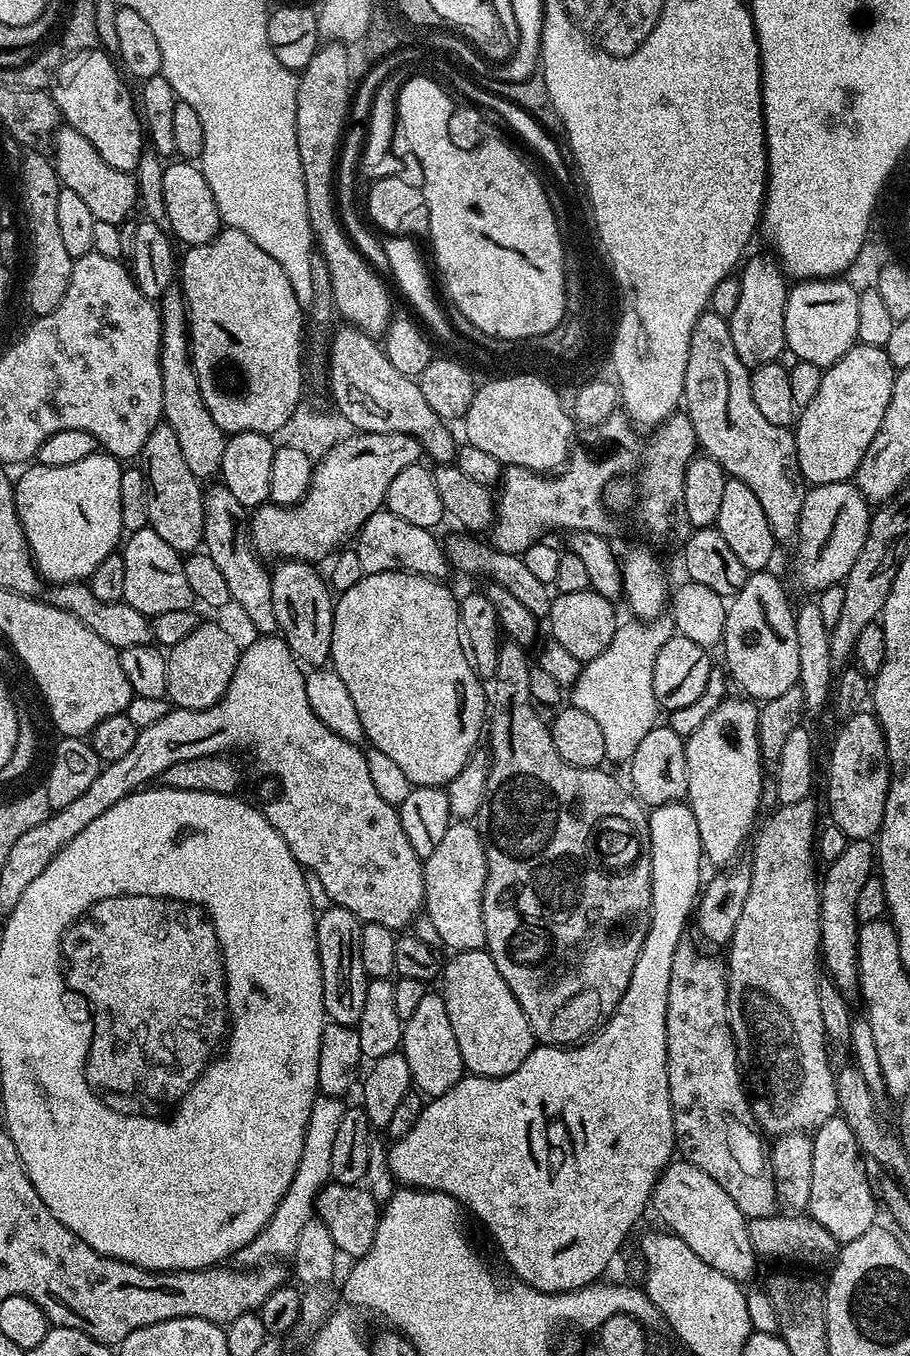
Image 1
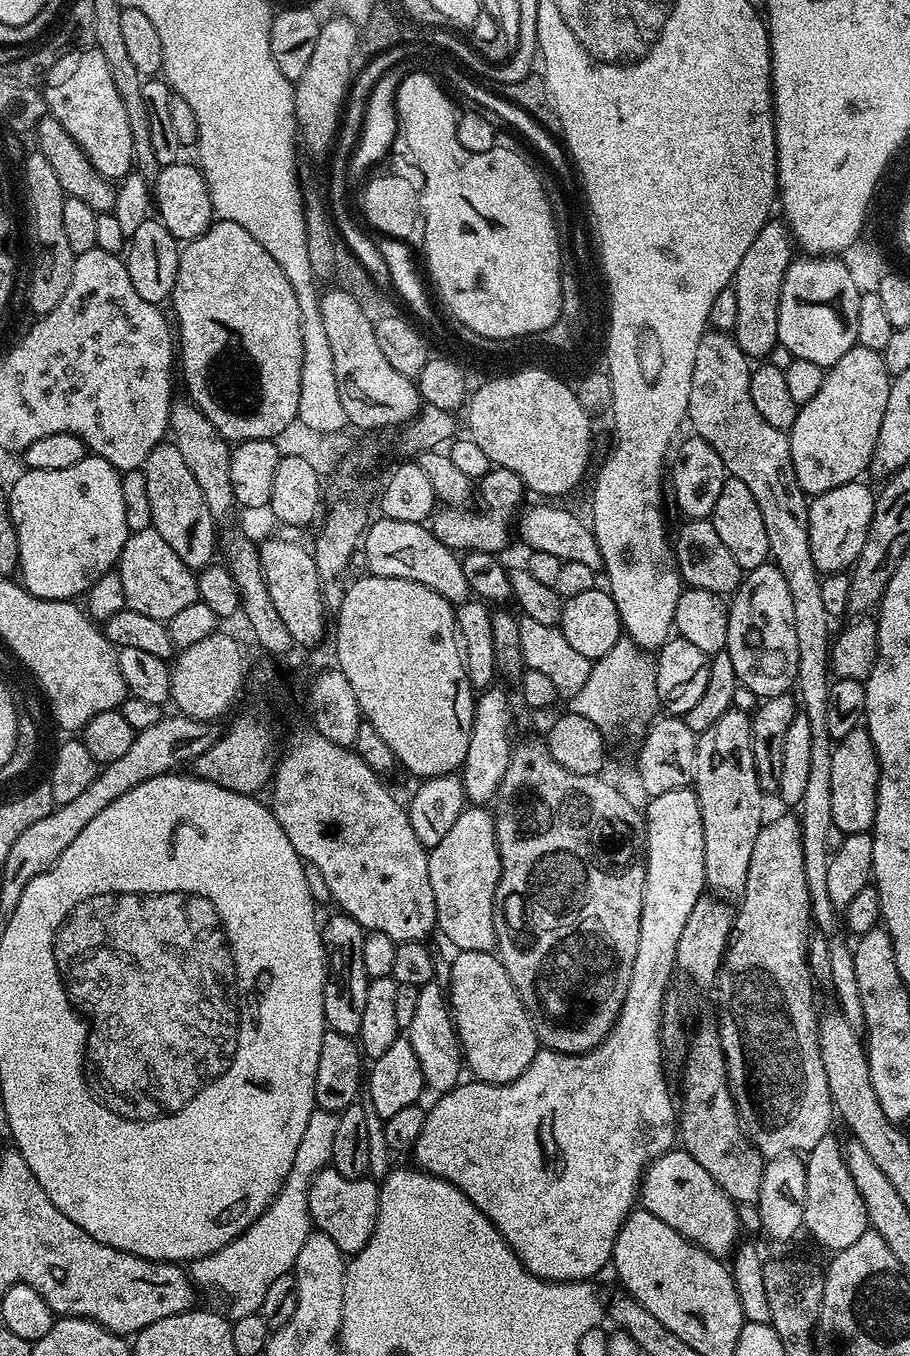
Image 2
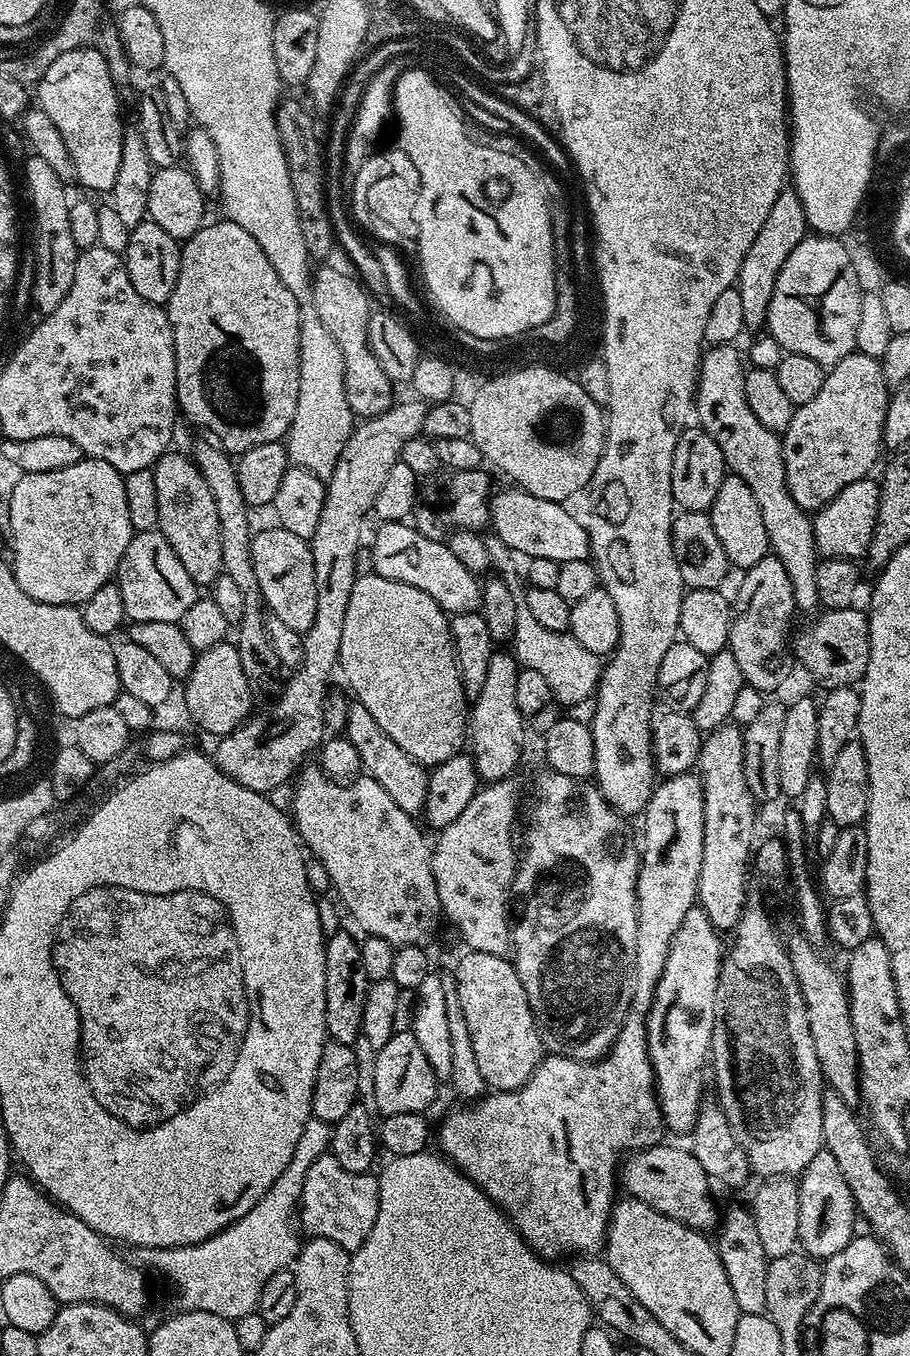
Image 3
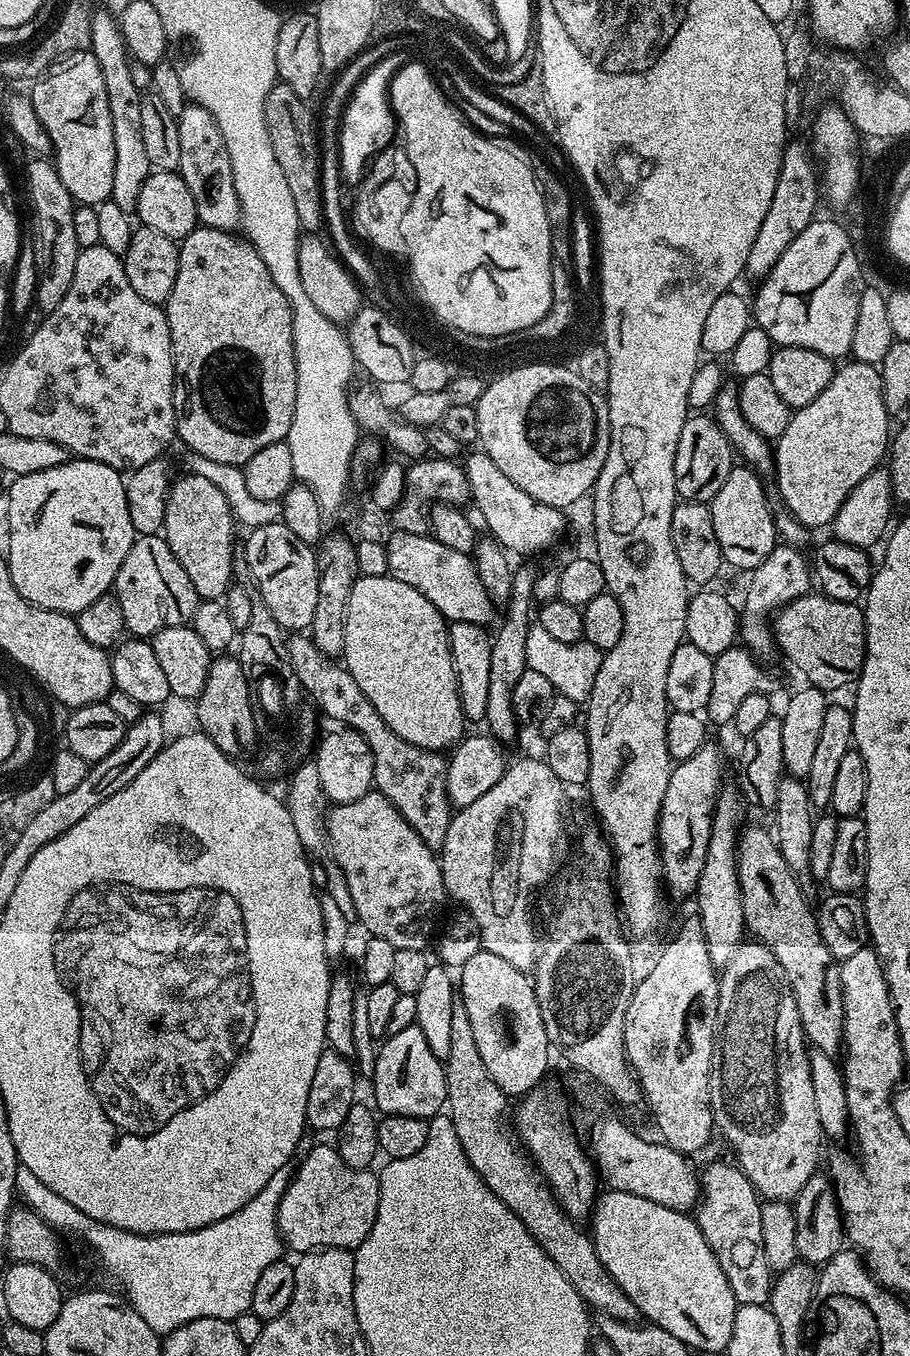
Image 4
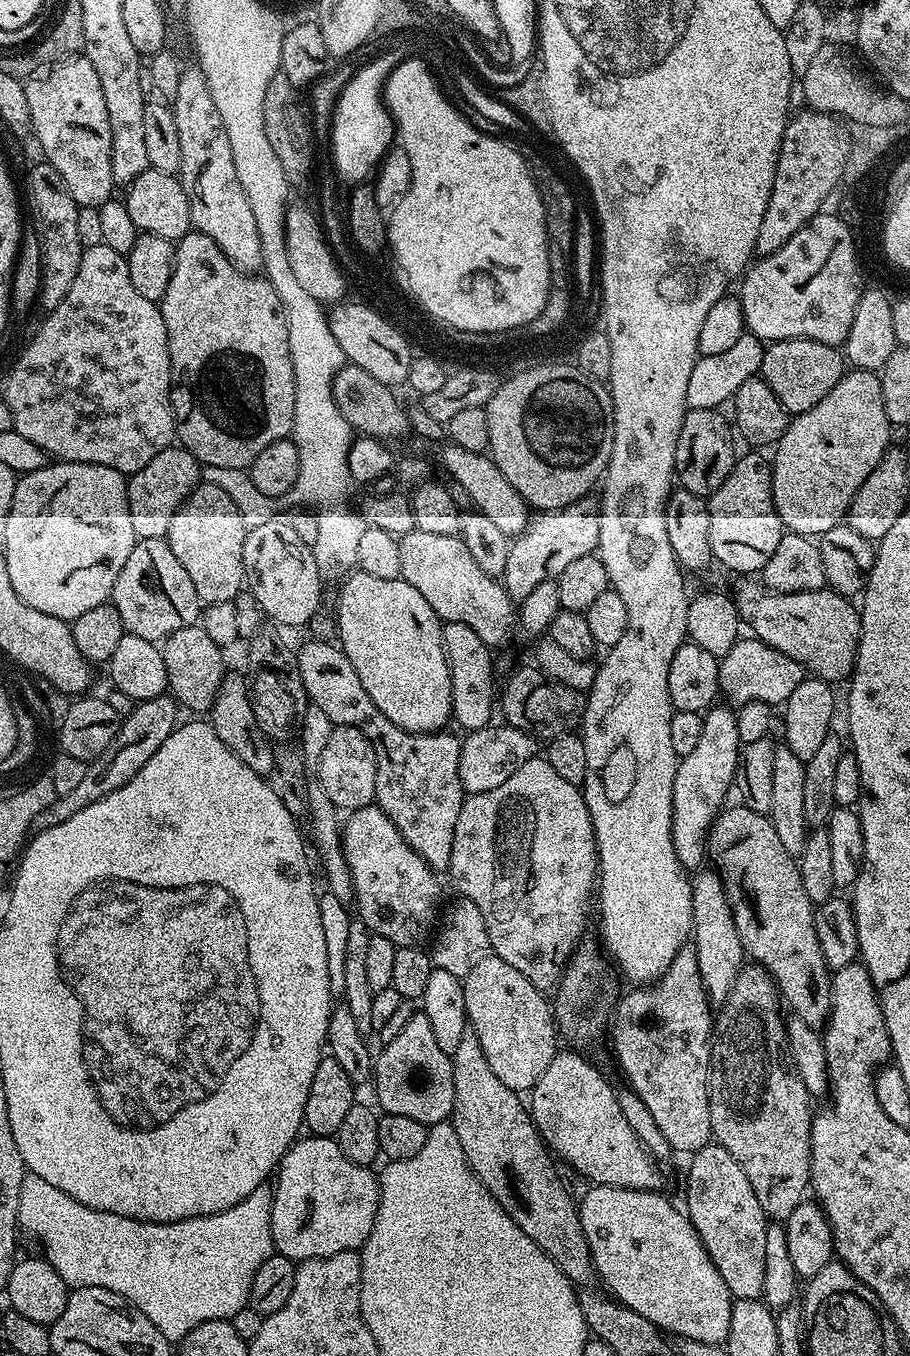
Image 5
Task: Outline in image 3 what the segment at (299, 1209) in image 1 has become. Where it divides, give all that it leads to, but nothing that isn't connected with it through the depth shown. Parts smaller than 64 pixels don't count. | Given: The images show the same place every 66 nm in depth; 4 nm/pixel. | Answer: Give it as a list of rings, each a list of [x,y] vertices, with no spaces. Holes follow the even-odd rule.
[[[315,1118],[308,1120],[302,1134],[298,1137],[298,1146],[294,1146],[294,1158],[286,1162],[286,1170],[278,1174],[274,1186],[270,1186],[270,1190],[266,1190],[266,1194],[262,1194],[262,1198],[258,1198],[258,1202],[250,1206],[250,1210],[246,1210],[242,1218],[238,1218],[233,1224],[226,1226],[218,1234],[206,1238],[200,1244],[177,1248],[139,1249],[138,1256],[141,1260],[139,1263],[145,1269],[153,1268],[154,1271],[161,1272],[176,1287],[176,1296],[180,1299],[181,1309],[189,1312],[218,1314],[218,1318],[226,1318],[233,1322],[246,1314],[255,1312],[258,1298],[262,1294],[262,1286],[266,1286],[266,1281],[275,1272],[289,1267],[300,1252],[302,1240],[301,1237],[296,1237],[298,1228],[294,1221],[298,1216],[302,1186],[306,1182],[306,1174],[310,1166],[314,1166],[314,1162],[318,1162],[318,1158],[322,1158],[331,1149],[332,1129],[333,1125],[321,1120]]]

